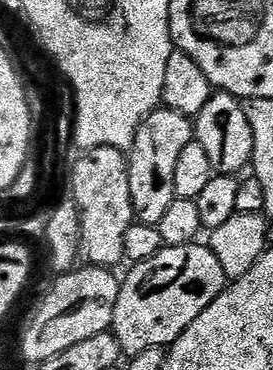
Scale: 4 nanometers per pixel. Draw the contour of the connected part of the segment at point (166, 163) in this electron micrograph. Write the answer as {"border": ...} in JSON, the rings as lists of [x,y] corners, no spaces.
{"border":[[[161,106],[152,112],[139,126],[137,137],[128,153],[129,181],[131,182],[131,202],[136,223],[155,224],[163,222],[163,214],[171,202],[177,199],[175,194],[175,166],[179,162],[179,153],[195,139],[195,124],[192,119],[175,110]]]}

